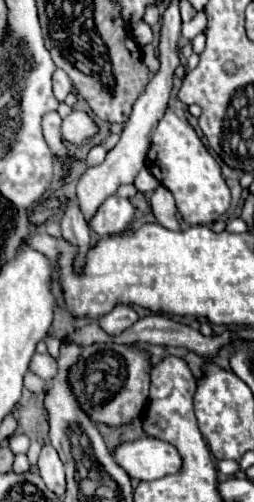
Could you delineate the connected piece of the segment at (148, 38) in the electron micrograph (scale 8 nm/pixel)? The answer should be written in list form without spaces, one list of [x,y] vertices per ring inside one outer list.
[[[140,22],[134,30],[132,30],[132,36],[134,40],[140,46],[146,46],[152,42],[152,28],[146,24],[146,22]]]

